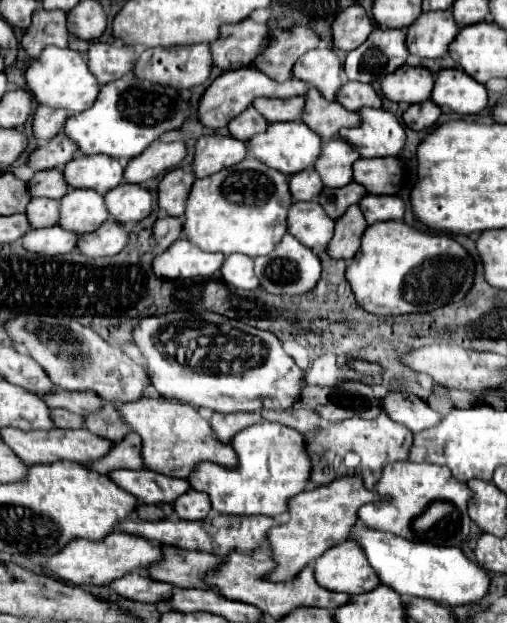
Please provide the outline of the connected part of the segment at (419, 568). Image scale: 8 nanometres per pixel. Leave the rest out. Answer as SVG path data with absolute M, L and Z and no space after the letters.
M353 528L353 540L361 544L369 564L379 574L381 582L407 598L429 598L447 606L471 604L487 596L491 586L491 576L475 562L471 562L461 548L455 546L433 546L427 542L411 542L401 536L379 532L379 530L359 530Z

